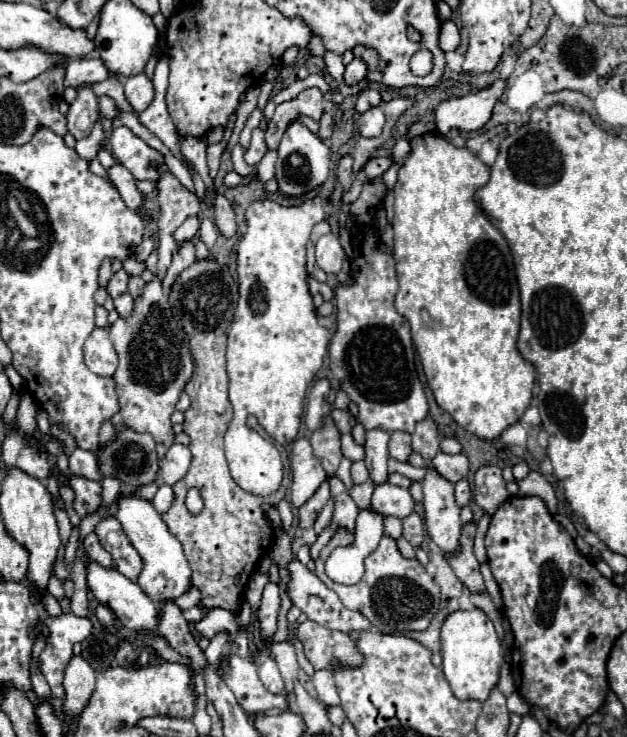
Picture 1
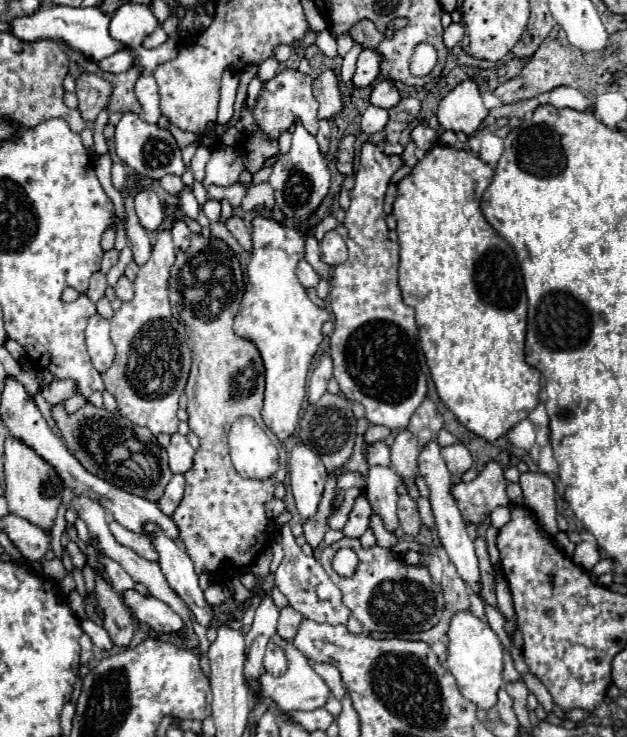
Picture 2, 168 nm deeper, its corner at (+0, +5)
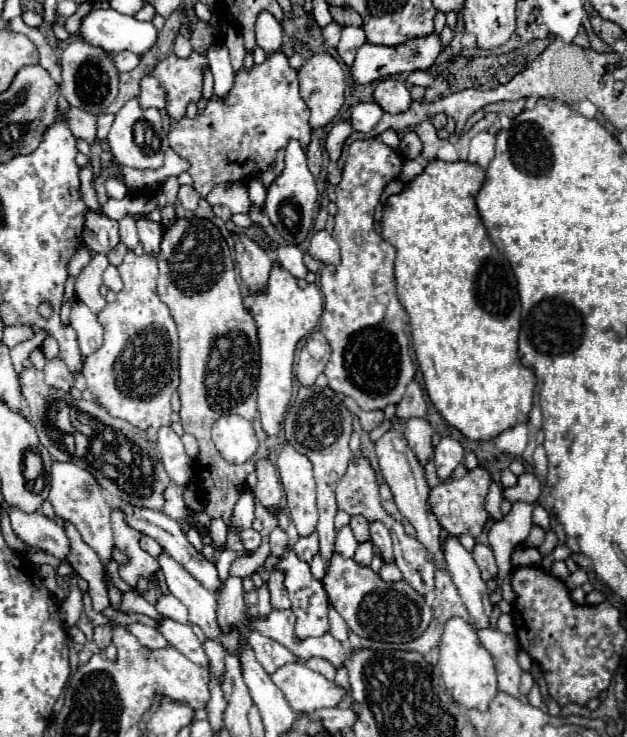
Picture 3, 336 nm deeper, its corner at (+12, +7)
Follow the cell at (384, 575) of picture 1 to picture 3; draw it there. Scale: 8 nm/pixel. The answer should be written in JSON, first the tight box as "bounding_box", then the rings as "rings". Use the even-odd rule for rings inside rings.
{"bounding_box":[322,551,432,643],"rings":[[[336,551],[326,563],[322,585],[334,609],[360,637],[372,637],[388,643],[406,643],[420,637],[420,633],[424,633],[432,621],[430,605],[404,579],[388,583],[370,567],[360,565],[356,559],[346,559]]]}

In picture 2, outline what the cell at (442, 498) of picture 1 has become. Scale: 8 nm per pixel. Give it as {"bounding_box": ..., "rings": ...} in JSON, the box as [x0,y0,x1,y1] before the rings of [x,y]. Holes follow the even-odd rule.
{"bounding_box":[418,441,482,595],"rings":[[[436,441],[426,443],[426,445],[422,447],[420,457],[418,457],[418,469],[420,469],[420,475],[426,479],[426,483],[428,483],[428,487],[430,487],[430,503],[432,503],[432,509],[434,509],[434,519],[436,519],[436,529],[438,529],[440,541],[442,541],[444,549],[448,551],[450,561],[456,565],[458,575],[472,587],[472,591],[474,591],[476,595],[480,595],[482,583],[480,583],[478,557],[476,557],[476,553],[474,553],[474,541],[468,537],[468,533],[466,533],[466,523],[462,523],[460,511],[456,509],[454,497],[452,497],[452,493],[450,493],[450,489],[452,489],[450,471],[446,469],[444,457],[440,455],[440,445],[438,445]]]}

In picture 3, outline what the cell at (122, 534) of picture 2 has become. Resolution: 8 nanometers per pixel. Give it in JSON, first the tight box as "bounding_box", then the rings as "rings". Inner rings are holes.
{"bounding_box":[140,535,162,557],"rings":[[[142,535],[142,537],[140,537],[140,547],[142,547],[146,553],[150,553],[152,557],[158,557],[158,555],[160,555],[160,551],[162,551],[162,549],[160,549],[160,545],[158,545],[152,537],[146,537],[146,535]]]}

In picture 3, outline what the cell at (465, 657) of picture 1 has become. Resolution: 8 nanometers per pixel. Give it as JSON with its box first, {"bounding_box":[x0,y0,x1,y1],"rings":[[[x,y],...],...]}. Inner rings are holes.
{"bounding_box":[440,617,498,711],"rings":[[[452,617],[444,625],[444,633],[440,639],[440,671],[446,685],[446,691],[452,695],[452,699],[468,709],[484,711],[488,709],[492,697],[498,693],[496,685],[496,667],[494,659],[488,653],[488,649],[480,643],[476,629],[464,621],[462,617]]]}

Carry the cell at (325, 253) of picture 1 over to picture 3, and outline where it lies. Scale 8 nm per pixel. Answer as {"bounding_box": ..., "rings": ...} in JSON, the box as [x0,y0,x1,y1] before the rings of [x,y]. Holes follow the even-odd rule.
{"bounding_box":[308,231,340,265],"rings":[[[318,231],[312,235],[308,253],[310,253],[310,257],[314,257],[322,263],[334,263],[336,265],[340,261],[338,243],[334,241],[334,237],[328,231]]]}

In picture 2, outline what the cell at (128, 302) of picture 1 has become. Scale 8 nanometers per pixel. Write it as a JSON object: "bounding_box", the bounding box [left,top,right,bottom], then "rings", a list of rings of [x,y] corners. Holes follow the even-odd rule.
{"bounding_box":[114,275,134,301],"rings":[[[122,275],[122,277],[120,277],[120,281],[116,283],[114,291],[116,291],[116,295],[118,295],[122,301],[130,301],[130,299],[134,297],[134,287],[132,287],[132,281],[130,281],[126,275]]]}

